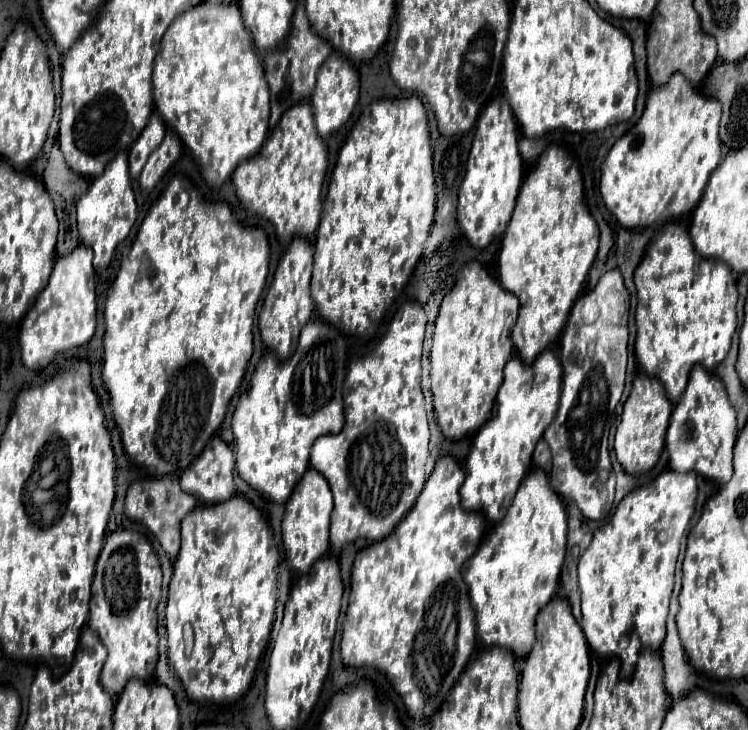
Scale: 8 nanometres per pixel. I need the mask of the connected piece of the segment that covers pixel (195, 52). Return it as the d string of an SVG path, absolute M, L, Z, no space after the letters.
M202 2L180 14L162 38L152 88L156 110L190 148L208 188L220 188L242 160L260 152L268 136L270 92L236 4Z

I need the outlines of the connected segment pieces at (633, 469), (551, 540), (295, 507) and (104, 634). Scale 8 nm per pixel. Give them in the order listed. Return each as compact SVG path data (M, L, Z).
M638 376L634 380L632 392L624 404L622 420L618 424L616 438L614 438L616 458L622 464L626 474L630 474L630 476L644 474L650 468L654 468L654 464L660 460L660 454L664 450L664 436L666 436L670 414L672 414L672 402L668 400L660 380L656 380L652 376Z
M538 468L522 480L504 520L488 534L478 552L470 560L466 560L462 568L464 582L468 584L468 598L476 612L476 630L486 646L502 646L520 658L528 656L536 642L536 616L552 600L558 586L566 554L566 534L566 506L560 500L560 496L550 488L546 474Z
M308 468L304 478L300 480L300 484L294 488L294 492L286 504L286 512L284 512L284 520L282 520L282 542L284 542L286 564L290 566L290 570L294 574L302 576L304 572L308 572L308 568L312 568L312 564L316 560L320 560L320 556L324 556L328 552L328 548L330 548L328 528L330 528L332 508L334 508L334 498L332 498L328 480L314 468Z
M134 530L112 532L100 552L92 582L88 626L106 646L108 656L100 672L100 684L108 694L120 694L132 678L154 680L158 662L156 608L162 594L162 570L152 544Z

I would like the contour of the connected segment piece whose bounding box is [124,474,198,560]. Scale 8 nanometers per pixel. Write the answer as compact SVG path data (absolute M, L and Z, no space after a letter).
M168 474L162 478L150 478L146 482L132 484L126 494L124 512L130 520L146 524L146 528L156 536L156 540L160 542L160 546L168 554L168 558L176 560L178 550L180 550L180 522L188 512L192 512L192 508L196 508L196 504L198 504L198 500L194 496L188 496L180 488L178 476Z

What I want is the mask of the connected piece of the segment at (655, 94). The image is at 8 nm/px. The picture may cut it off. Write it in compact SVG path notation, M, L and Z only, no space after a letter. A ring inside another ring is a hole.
M674 74L666 86L654 88L650 92L644 114L638 124L620 140L616 140L602 164L602 200L624 228L660 226L678 220L696 208L710 174L722 158L722 144L718 136L720 114L720 104L716 104L716 100L712 98L702 96L682 74Z

